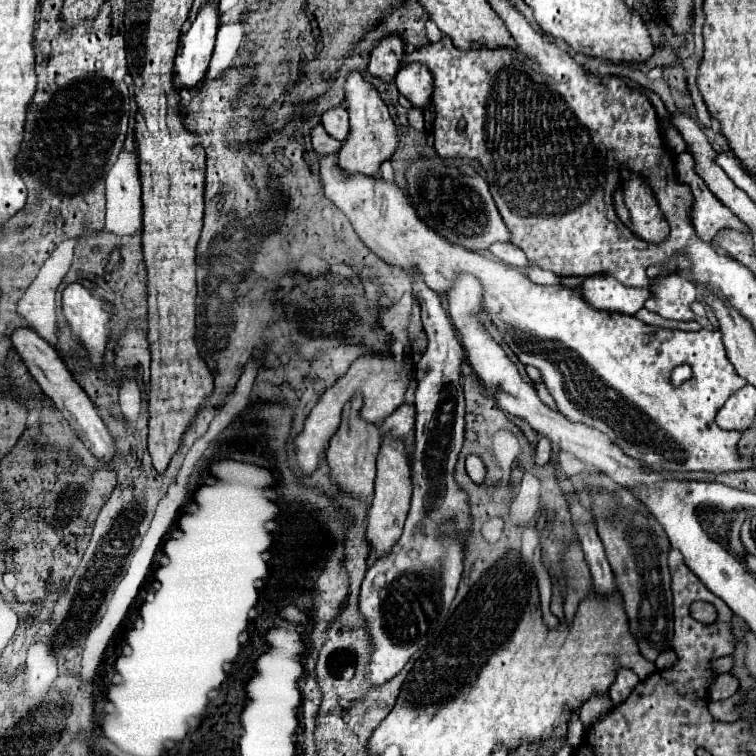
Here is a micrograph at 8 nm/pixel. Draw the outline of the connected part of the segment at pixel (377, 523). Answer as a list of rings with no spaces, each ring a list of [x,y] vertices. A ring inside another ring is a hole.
[[[386,436],[386,438],[382,438],[382,448],[380,448],[380,456],[378,456],[376,492],[374,492],[370,512],[368,512],[368,528],[366,528],[366,540],[370,542],[370,550],[378,560],[386,558],[388,552],[398,542],[398,538],[402,536],[404,520],[406,520],[406,514],[410,508],[410,496],[412,496],[410,464],[408,464],[408,456],[404,454],[402,440],[394,440],[394,438]]]

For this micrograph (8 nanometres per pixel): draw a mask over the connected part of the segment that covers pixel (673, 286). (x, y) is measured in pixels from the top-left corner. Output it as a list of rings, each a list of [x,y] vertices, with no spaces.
[[[674,274],[670,278],[658,280],[652,288],[652,294],[654,298],[646,302],[652,312],[670,320],[694,320],[694,312],[690,306],[696,300],[696,286],[684,276]]]

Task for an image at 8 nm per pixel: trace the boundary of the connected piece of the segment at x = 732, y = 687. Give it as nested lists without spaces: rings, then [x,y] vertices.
[[[718,674],[712,680],[712,686],[708,690],[710,700],[724,700],[734,696],[738,690],[738,680],[732,674]]]

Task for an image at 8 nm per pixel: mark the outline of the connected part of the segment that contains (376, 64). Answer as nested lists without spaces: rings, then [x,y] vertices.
[[[386,34],[374,44],[368,56],[368,72],[384,80],[394,80],[398,72],[398,60],[402,60],[402,54],[404,44],[400,34]]]

